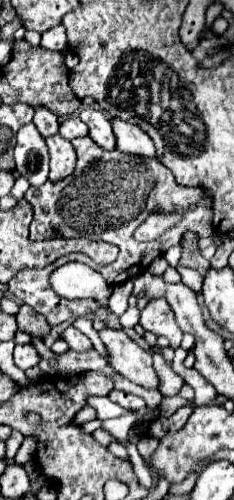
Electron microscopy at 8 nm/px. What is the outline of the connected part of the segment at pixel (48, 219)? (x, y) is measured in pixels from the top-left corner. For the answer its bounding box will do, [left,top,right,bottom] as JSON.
[24,135,214,285]

